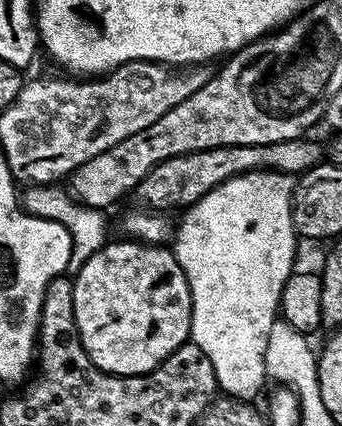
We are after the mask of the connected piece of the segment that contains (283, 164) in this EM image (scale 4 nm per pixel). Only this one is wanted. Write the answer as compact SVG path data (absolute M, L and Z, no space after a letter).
M299 137L267 144L227 144L225 147L174 156L159 163L136 185L133 199L142 209L165 212L171 210L167 208L179 204L194 205L208 190L241 173L274 171L284 172L288 176L301 174L320 163L325 154L319 143L307 139L311 138Z

